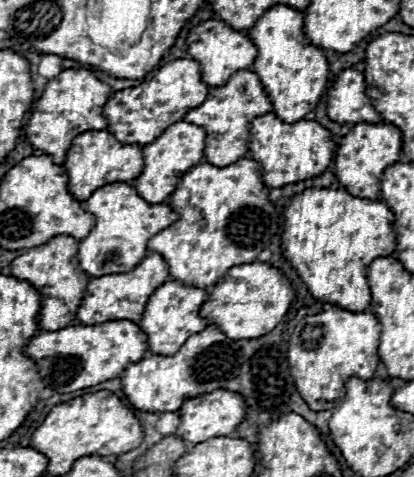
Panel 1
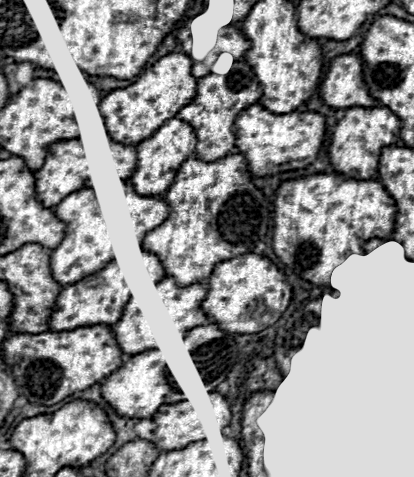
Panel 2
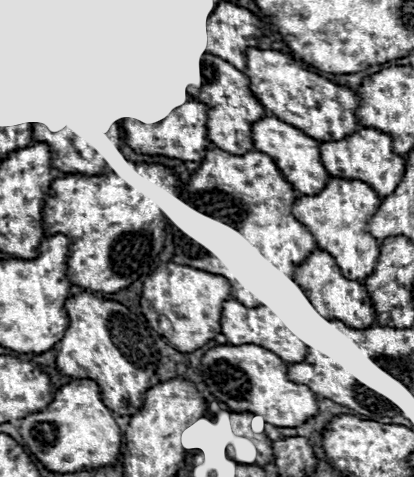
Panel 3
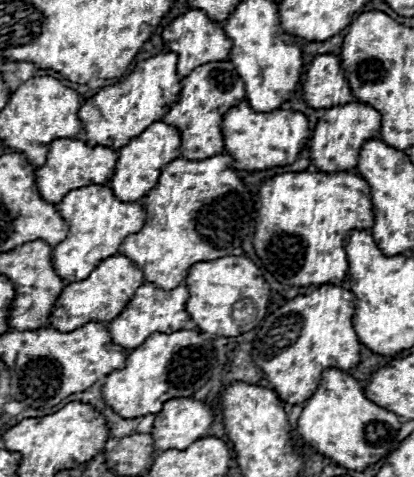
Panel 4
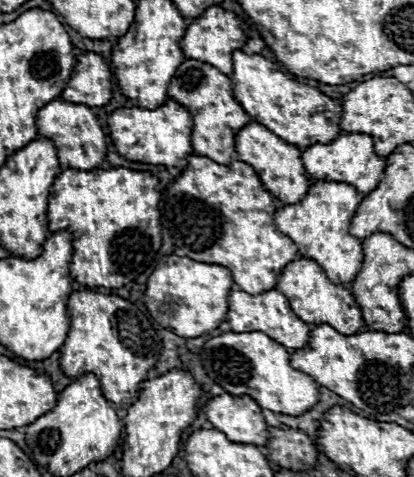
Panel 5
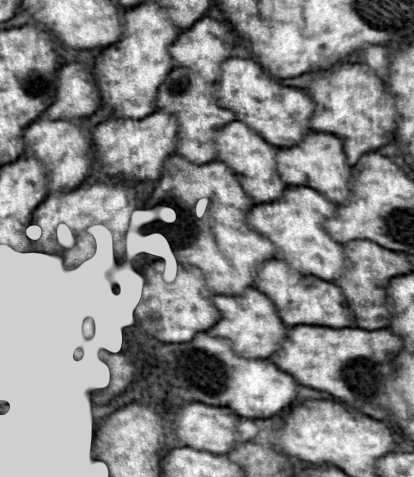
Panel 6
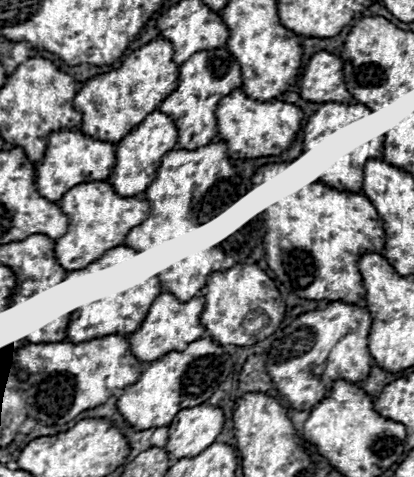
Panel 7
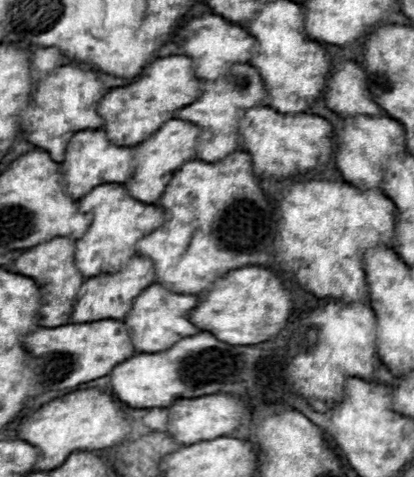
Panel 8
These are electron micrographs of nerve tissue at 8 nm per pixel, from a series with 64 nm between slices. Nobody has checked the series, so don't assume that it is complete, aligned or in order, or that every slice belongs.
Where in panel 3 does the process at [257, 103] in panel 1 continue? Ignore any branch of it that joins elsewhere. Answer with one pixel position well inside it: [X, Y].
[214, 82]

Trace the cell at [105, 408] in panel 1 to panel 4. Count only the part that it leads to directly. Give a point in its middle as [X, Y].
[76, 434]

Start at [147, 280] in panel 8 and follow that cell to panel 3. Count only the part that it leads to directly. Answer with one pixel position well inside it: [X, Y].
[330, 296]

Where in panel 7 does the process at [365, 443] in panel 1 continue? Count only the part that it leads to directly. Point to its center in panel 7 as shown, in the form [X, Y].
[355, 440]

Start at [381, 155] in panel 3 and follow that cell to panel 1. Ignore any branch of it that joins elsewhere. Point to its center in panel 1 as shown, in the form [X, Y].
[96, 159]

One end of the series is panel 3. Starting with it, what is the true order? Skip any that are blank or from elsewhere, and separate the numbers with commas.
3, 5, 4, 7, 2, 6, 8, 1

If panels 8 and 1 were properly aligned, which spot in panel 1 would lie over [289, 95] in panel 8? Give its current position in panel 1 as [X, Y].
[286, 101]

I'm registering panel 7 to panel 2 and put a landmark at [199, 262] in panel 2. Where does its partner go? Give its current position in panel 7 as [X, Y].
[199, 274]

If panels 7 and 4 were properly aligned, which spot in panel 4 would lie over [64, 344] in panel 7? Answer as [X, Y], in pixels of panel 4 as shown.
[53, 331]

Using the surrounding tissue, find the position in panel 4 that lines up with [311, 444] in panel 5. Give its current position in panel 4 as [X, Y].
[104, 446]

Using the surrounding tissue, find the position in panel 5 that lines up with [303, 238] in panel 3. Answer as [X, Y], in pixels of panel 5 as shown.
[290, 248]

